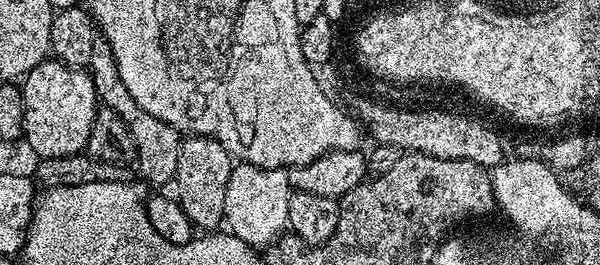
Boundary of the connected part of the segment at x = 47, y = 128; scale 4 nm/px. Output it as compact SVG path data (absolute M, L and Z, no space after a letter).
M46 60L29 70L20 88L23 96L24 145L29 145L38 159L82 153L99 109L93 75L75 66Z

